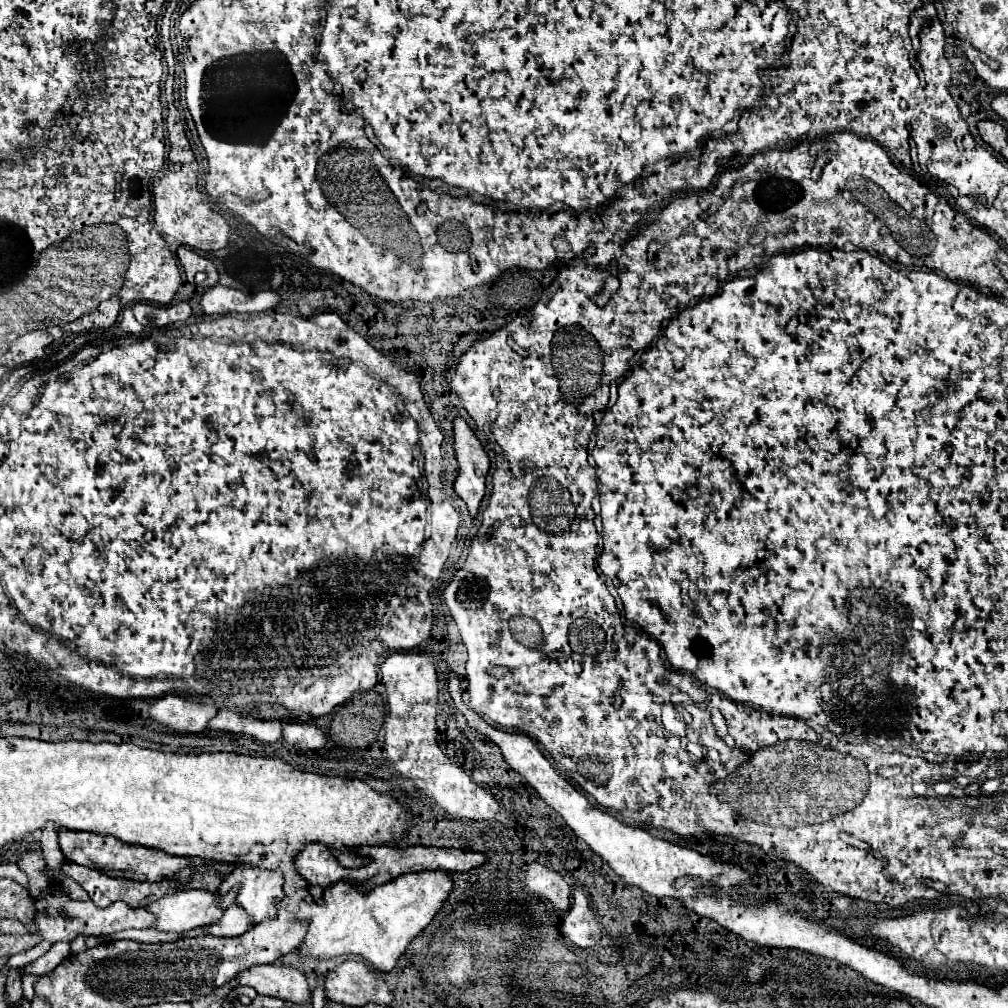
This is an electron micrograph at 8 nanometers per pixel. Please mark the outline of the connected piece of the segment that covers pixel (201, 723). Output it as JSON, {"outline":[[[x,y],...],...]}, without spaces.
{"outline":[[[166,694],[158,698],[150,708],[150,716],[156,722],[166,724],[178,732],[188,732],[188,734],[204,732],[208,722],[216,714],[218,714],[218,708],[214,704],[190,702],[176,694]]]}

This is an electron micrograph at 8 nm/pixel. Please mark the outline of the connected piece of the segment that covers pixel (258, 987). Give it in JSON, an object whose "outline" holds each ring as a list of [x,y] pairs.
{"outline":[[[280,964],[254,966],[250,970],[242,970],[242,974],[234,976],[234,980],[242,986],[252,986],[258,994],[276,996],[294,1004],[310,1004],[312,998],[304,974]]]}

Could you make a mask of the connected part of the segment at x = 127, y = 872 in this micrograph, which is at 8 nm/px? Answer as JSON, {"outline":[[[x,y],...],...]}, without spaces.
{"outline":[[[56,830],[58,840],[60,840],[60,850],[62,854],[82,866],[88,868],[98,868],[100,872],[108,876],[118,876],[126,880],[146,880],[146,882],[160,882],[164,878],[172,878],[178,874],[182,868],[196,868],[192,860],[188,858],[174,858],[170,854],[162,854],[162,850],[150,850],[142,846],[130,846],[126,842],[118,842],[116,838],[110,836],[100,836],[100,834],[78,834],[72,830]]]}

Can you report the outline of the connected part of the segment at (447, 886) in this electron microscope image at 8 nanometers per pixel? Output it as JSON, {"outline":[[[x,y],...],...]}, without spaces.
{"outline":[[[424,870],[394,878],[386,884],[362,890],[354,882],[336,882],[324,892],[326,904],[300,904],[300,918],[310,918],[310,928],[300,944],[304,958],[358,956],[380,972],[390,972],[408,944],[432,922],[454,888],[450,872]]]}

